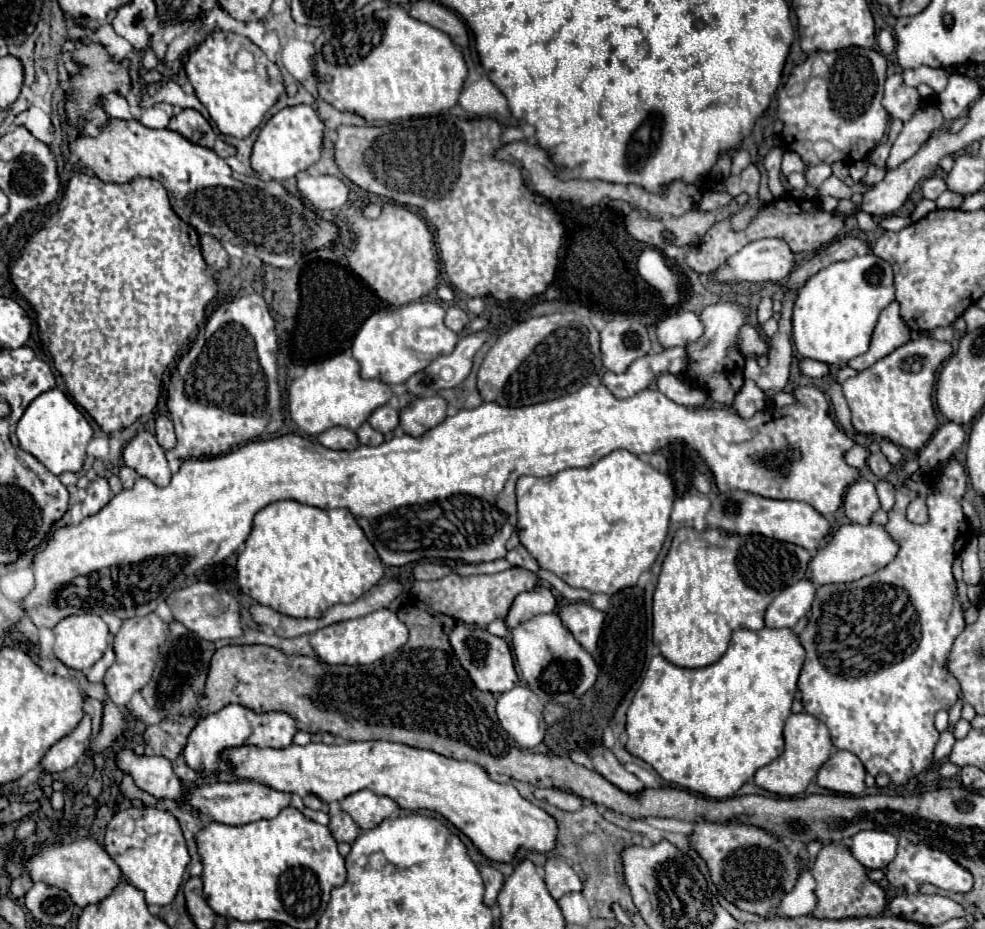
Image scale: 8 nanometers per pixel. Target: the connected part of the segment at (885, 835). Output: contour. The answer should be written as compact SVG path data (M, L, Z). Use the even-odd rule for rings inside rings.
M863 830L853 836L851 854L869 870L885 868L895 858L895 850L897 838L889 832Z

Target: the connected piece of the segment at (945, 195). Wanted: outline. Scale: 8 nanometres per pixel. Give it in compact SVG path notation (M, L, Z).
M946 190L936 200L936 205L938 209L957 209L961 205L962 200L963 197L959 196L959 194L953 194L950 190Z

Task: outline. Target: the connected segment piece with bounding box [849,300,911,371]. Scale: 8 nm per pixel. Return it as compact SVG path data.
M897 300L881 310L879 322L877 322L873 336L871 336L869 350L863 356L853 358L849 362L851 368L855 368L857 371L865 370L871 364L875 364L879 358L887 356L889 352L893 352L895 348L899 348L911 340L911 330L905 328L905 322L901 320L899 310L901 308L899 308Z

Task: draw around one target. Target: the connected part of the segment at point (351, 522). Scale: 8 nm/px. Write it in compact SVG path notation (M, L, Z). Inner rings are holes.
M295 500L265 506L253 522L251 536L237 560L237 580L245 594L291 618L319 618L335 604L351 604L383 578L383 564L349 510L321 510Z

